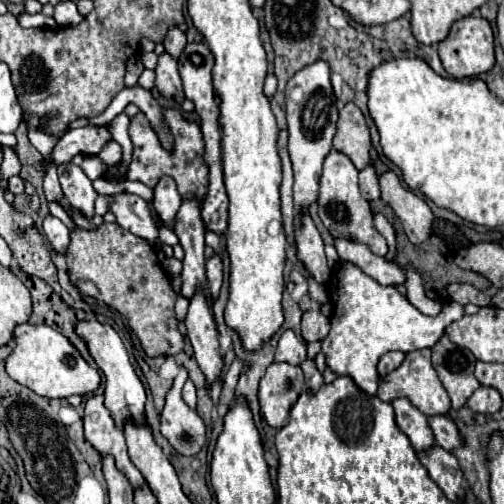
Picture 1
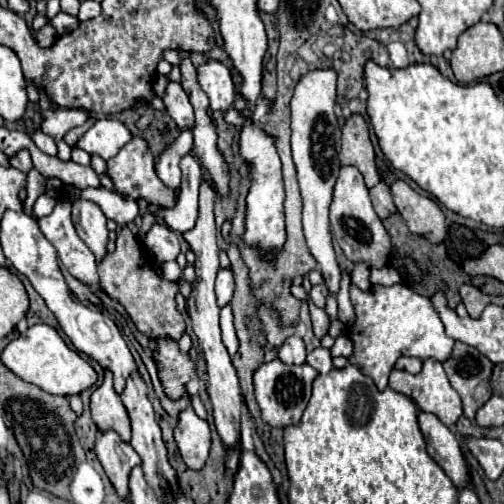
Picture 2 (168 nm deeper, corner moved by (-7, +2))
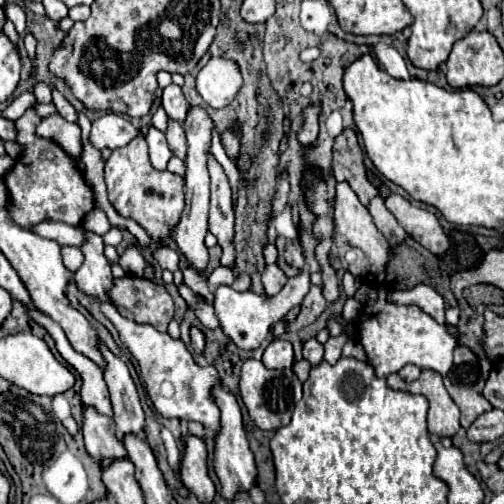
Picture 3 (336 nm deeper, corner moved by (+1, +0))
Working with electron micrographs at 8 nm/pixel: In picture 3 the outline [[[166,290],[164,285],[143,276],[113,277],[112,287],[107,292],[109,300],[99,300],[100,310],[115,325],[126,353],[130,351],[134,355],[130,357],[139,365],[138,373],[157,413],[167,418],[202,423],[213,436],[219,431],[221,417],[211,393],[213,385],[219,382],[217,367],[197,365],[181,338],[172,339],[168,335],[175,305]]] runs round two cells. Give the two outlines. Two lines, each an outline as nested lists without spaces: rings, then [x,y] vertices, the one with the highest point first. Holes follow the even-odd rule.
[[[143,276],[113,277],[107,294],[122,317],[136,323],[152,325],[156,331],[167,333],[173,321],[175,305],[164,285]]]
[[[99,300],[99,306],[104,316],[118,330],[126,353],[130,351],[134,355],[130,357],[139,365],[138,373],[157,413],[167,418],[202,423],[210,435],[217,434],[220,428],[221,412],[211,393],[213,385],[219,382],[217,367],[213,364],[207,367],[197,365],[181,338],[172,339],[168,333],[156,331],[152,325],[125,319],[118,313],[111,300]]]

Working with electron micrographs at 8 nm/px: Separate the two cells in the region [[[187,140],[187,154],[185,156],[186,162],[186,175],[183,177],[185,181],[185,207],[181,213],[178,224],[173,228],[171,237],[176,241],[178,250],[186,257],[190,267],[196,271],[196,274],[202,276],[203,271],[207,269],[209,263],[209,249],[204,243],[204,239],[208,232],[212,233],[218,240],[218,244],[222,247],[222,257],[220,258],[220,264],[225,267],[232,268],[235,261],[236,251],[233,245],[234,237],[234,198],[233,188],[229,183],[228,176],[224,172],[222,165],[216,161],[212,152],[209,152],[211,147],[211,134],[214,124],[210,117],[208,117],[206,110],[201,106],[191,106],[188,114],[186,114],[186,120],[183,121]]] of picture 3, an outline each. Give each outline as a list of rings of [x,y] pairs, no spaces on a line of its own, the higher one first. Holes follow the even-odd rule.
[[[191,106],[186,120],[183,121],[187,140],[187,154],[185,156],[186,175],[185,181],[185,207],[181,213],[178,224],[173,228],[171,237],[176,241],[178,250],[186,257],[190,267],[196,274],[202,276],[209,263],[209,249],[204,243],[209,232],[209,200],[210,176],[207,169],[207,153],[211,147],[211,134],[214,124],[208,117],[206,110],[201,106]]]
[[[212,152],[207,153],[207,169],[210,176],[209,200],[209,232],[218,240],[222,247],[220,264],[232,268],[236,251],[233,245],[234,237],[234,198],[233,188],[222,165],[216,161]]]

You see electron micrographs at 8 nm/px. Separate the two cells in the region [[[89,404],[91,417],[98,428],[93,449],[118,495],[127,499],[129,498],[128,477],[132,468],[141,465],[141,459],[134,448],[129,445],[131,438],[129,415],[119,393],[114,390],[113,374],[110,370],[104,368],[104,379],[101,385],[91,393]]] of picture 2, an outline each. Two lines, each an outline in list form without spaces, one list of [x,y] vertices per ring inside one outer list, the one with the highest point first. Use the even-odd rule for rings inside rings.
[[[104,368],[104,379],[101,385],[91,393],[89,404],[91,417],[98,430],[112,429],[123,441],[130,442],[129,415],[119,393],[114,390],[113,374],[110,370]]]
[[[112,429],[98,430],[93,449],[118,495],[129,498],[128,477],[132,468],[141,465],[138,453]]]

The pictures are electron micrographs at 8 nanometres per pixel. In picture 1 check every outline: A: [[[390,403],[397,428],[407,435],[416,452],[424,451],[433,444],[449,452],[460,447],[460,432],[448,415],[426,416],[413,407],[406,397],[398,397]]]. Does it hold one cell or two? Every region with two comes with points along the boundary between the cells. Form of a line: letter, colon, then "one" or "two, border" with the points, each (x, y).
A: two, border (428, 416), (427, 424), (432, 432), (435, 443)

